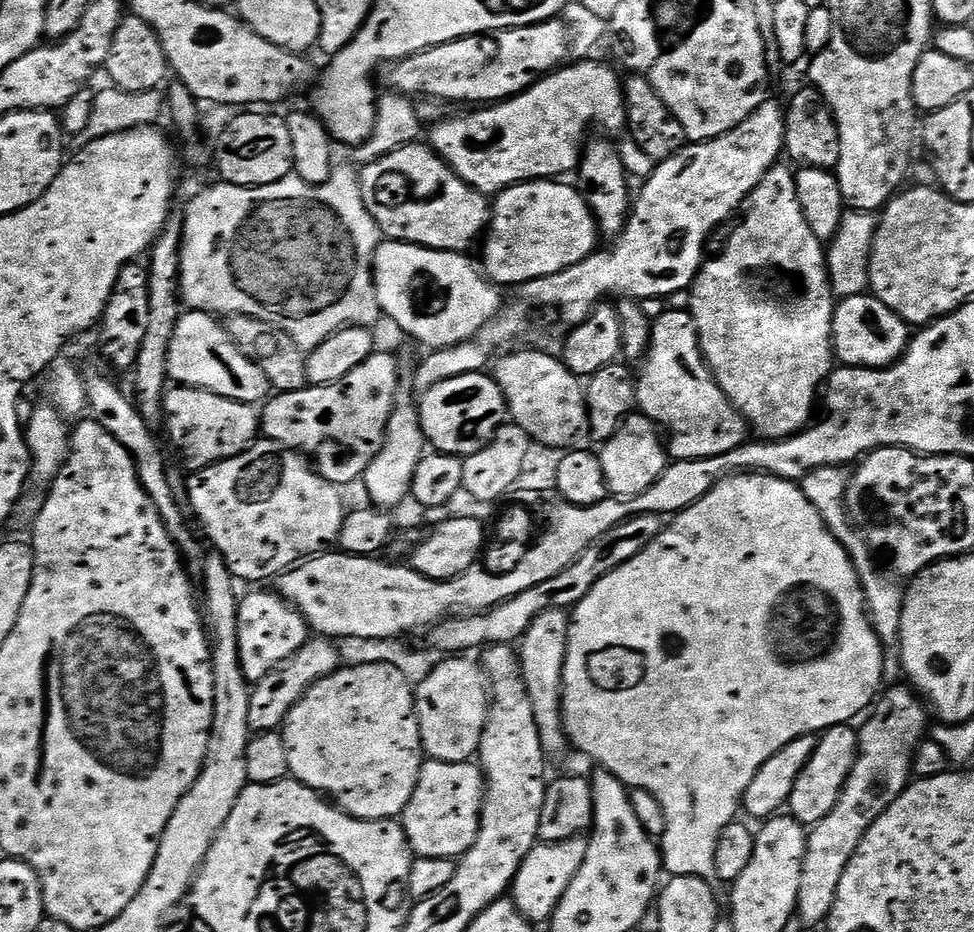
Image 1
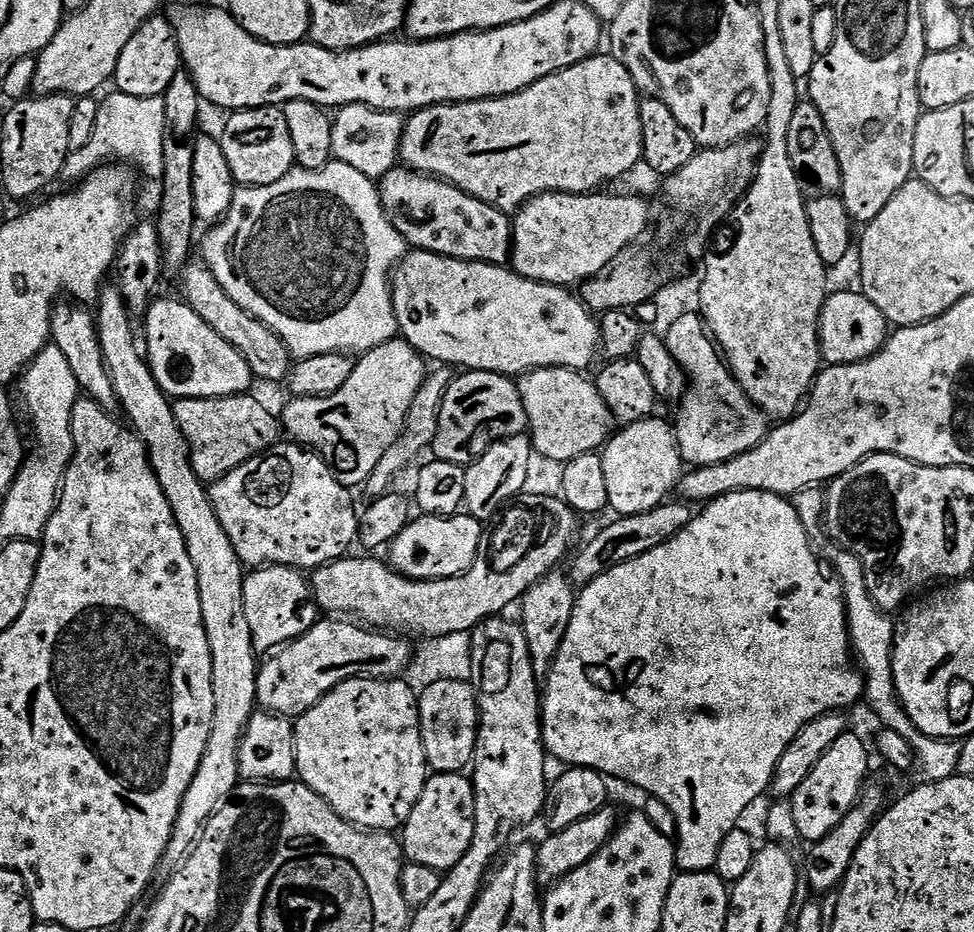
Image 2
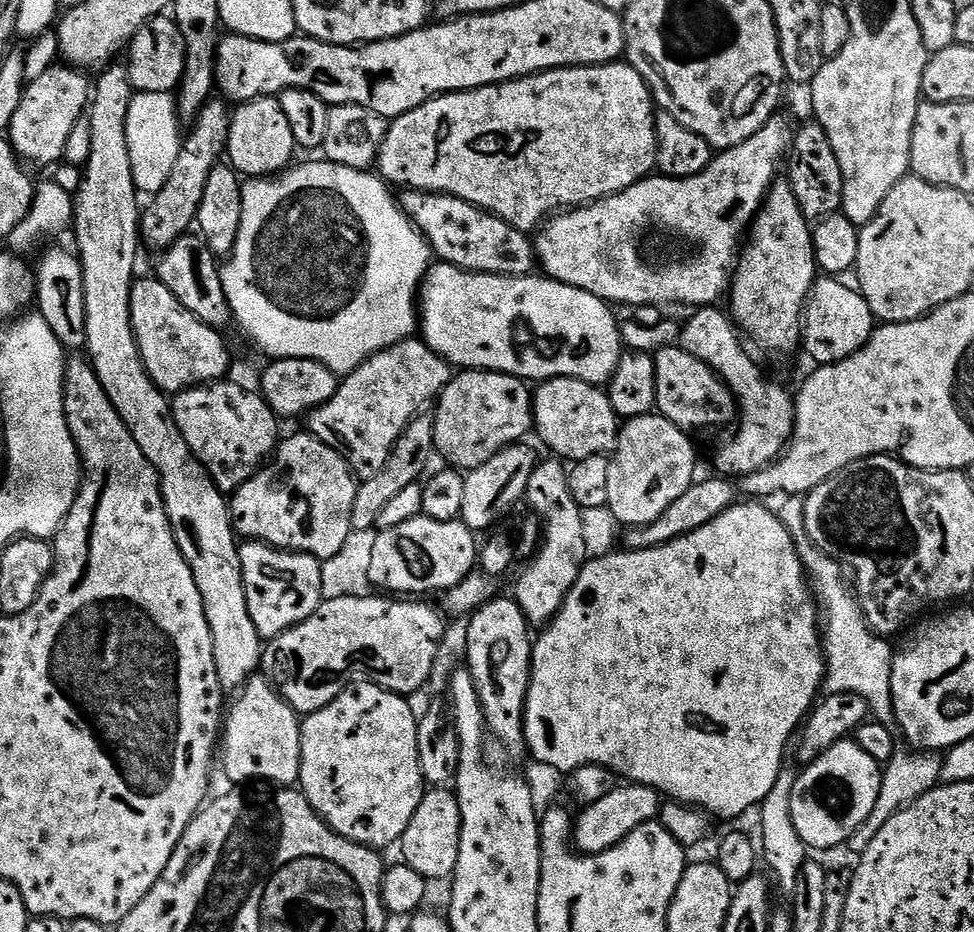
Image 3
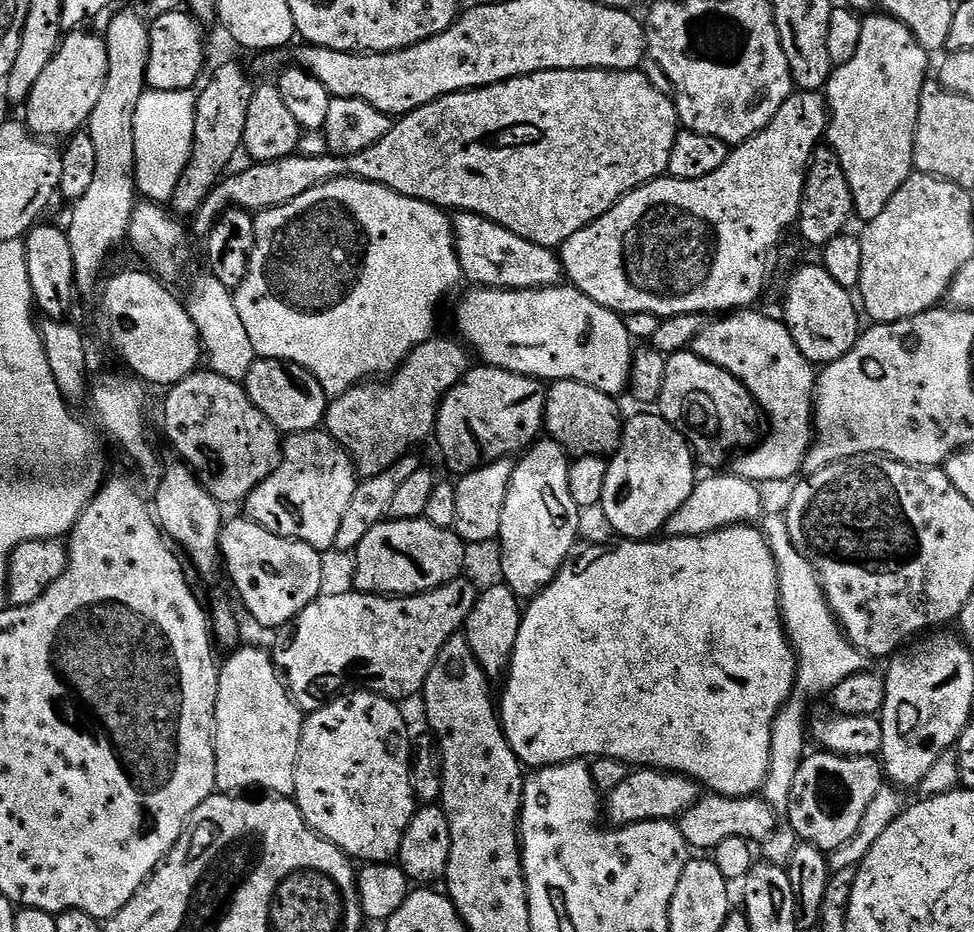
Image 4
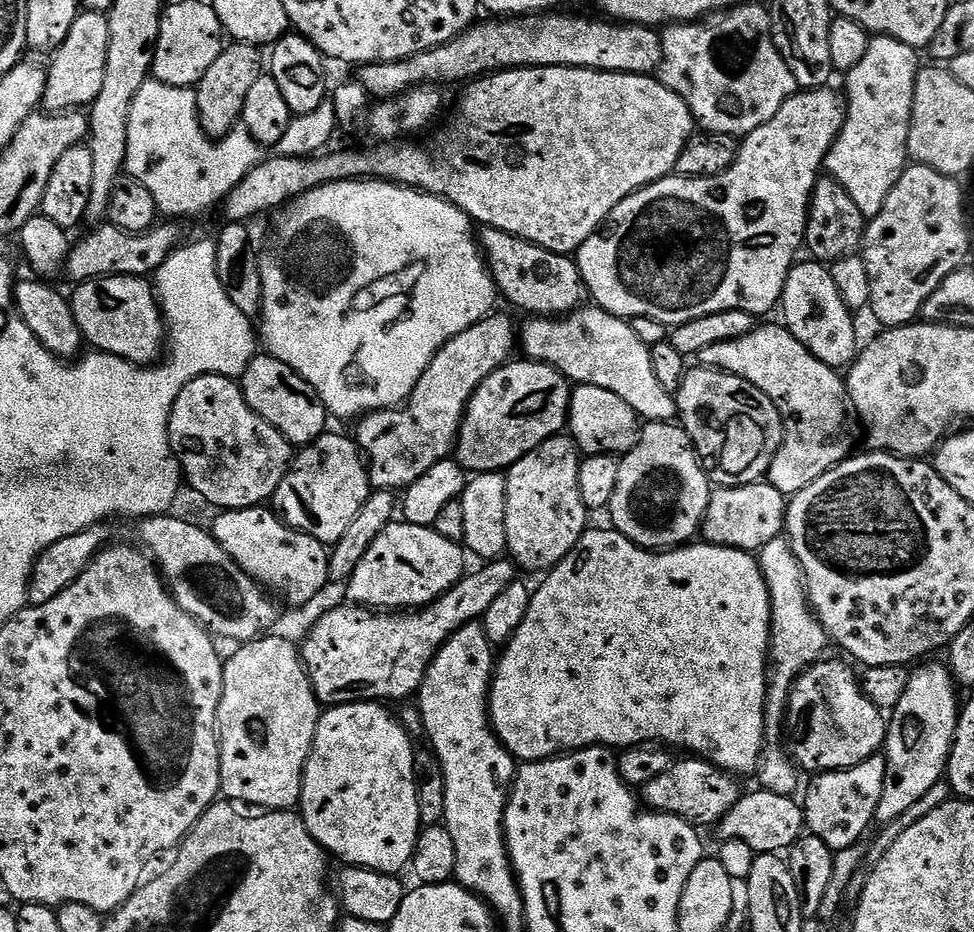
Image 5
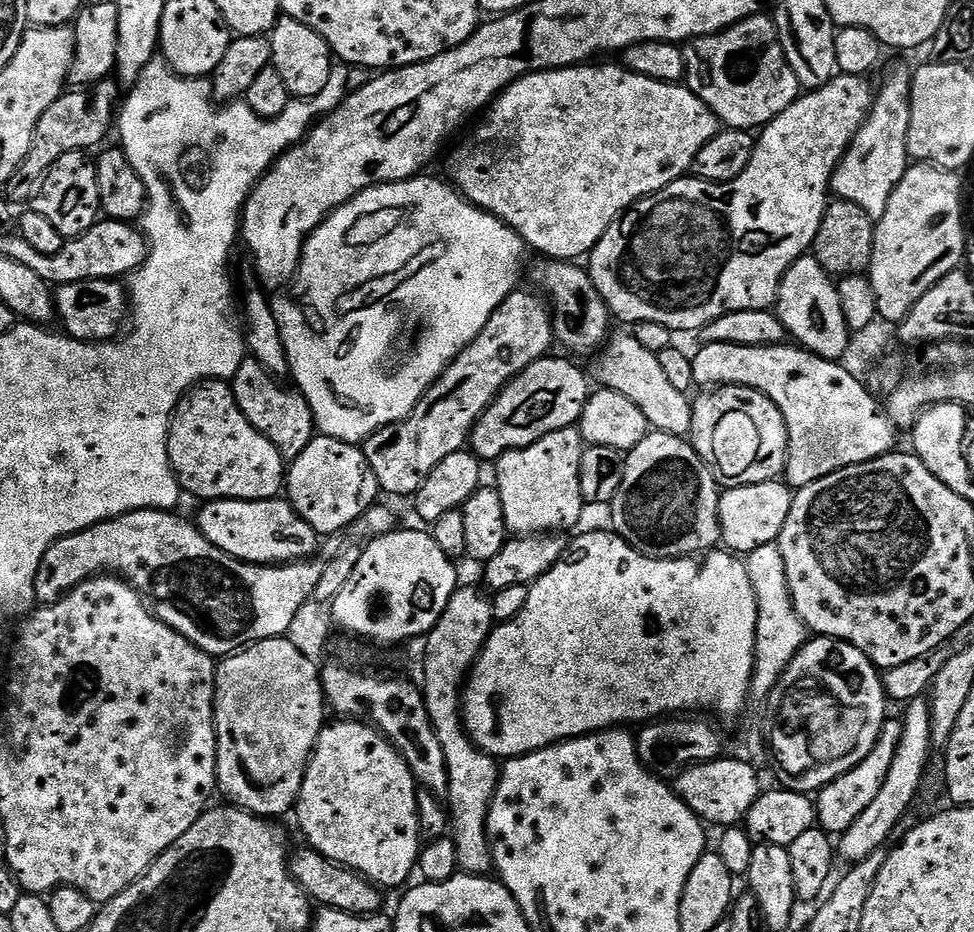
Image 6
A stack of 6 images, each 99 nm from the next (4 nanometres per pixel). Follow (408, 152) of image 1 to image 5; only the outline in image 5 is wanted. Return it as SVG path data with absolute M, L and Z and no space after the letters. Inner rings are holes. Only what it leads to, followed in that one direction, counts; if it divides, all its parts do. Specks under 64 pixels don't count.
M481 227L478 243L497 293L536 318L559 318L575 312L586 300L584 279L571 255L563 256L497 228Z

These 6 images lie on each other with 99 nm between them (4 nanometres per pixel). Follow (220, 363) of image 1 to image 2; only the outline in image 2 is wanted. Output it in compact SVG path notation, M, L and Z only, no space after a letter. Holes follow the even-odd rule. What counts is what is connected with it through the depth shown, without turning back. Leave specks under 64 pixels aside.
M153 299L148 305L147 316L142 320L144 336L148 339L146 359L160 389L170 398L182 400L209 400L219 396L239 396L247 393L251 389L248 387L254 384L254 377L250 366L246 366L246 358L242 358L242 354L238 354L238 350L234 350L234 346L230 346L226 338L218 338L218 334L214 334L214 330L210 330L210 326L206 326L206 322L202 322L202 318L198 318L198 314L194 314L194 310L190 310L190 306L185 304L183 299L160 299Z

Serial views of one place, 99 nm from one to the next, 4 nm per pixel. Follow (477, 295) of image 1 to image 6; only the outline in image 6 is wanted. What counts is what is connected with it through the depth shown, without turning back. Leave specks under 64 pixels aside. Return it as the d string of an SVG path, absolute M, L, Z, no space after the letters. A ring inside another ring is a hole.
M630 334L615 336L603 345L599 353L600 361L596 364L599 383L618 394L626 394L626 398L630 398L630 402L646 414L649 425L655 431L687 437L692 431L692 400L685 393L674 390L673 384L666 379L657 353L646 350Z

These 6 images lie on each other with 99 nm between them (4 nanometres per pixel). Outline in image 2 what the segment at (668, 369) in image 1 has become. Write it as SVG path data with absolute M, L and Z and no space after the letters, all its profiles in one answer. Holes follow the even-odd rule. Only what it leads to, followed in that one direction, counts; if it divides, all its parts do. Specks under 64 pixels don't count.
M689 314L679 319L674 326L670 327L670 332L664 335L664 341L674 362L678 362L678 366L688 378L688 386L678 401L680 409L676 412L676 420L674 419L676 441L680 447L683 463L692 468L714 466L730 458L738 458L738 454L746 454L746 450L754 450L754 446L762 443L770 431L769 417L765 416L763 410L748 397L746 390L738 386L738 382L732 377L732 372L725 364L724 357L720 355L703 319L696 314Z

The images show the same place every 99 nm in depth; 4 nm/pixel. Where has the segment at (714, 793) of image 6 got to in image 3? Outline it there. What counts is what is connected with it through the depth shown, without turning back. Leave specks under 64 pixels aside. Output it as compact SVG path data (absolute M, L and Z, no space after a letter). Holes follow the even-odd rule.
M621 783L610 790L606 798L598 798L598 802L585 804L579 809L572 829L572 842L575 851L580 854L605 852L618 842L622 842L638 826L653 823L659 817L662 797L650 784Z

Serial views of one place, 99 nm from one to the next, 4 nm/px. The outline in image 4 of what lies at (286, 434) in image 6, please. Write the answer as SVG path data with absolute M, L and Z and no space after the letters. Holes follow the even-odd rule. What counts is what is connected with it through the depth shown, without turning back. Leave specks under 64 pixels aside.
M258 358L250 366L250 370L245 374L242 383L244 391L248 393L250 402L254 402L254 406L264 412L267 420L281 434L315 432L325 423L328 415L330 397L324 392L322 382L318 378L314 378L314 374L310 374L310 370L306 370L294 362L290 362L289 360L266 360Z

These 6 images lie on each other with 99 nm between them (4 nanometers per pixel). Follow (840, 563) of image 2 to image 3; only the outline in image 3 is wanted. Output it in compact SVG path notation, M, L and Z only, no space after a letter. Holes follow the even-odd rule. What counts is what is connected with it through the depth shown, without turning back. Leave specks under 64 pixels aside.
M789 496L783 503L784 505L778 508L778 515L796 543L800 561L804 563L804 571L810 577L822 605L825 666L823 695L833 696L843 692L859 694L862 698L866 698L868 711L874 717L875 723L895 725L896 715L892 701L893 645L890 646L885 637L877 635L868 627L860 602L856 599L853 589L846 583L846 572L841 564L822 550L818 550L814 542L810 542L810 534L806 534L804 521L804 500L798 496ZM897 737L894 754L883 769L882 786L879 788L878 799L874 802L874 809L870 812L870 817L866 818L862 826L849 838L846 845L847 851L850 850L854 856L865 852L870 842L874 840L874 835L878 834L893 814L909 806L922 794L937 787L941 781L941 766L942 758L939 753L930 750L913 750L905 738Z

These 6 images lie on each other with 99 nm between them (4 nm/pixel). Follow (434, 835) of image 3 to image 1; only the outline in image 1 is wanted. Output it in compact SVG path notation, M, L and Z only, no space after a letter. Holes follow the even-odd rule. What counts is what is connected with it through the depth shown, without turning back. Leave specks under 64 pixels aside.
M425 759L420 766L418 786L402 813L404 832L417 857L459 858L474 846L480 833L480 815L484 809L486 777L476 762L446 762Z

